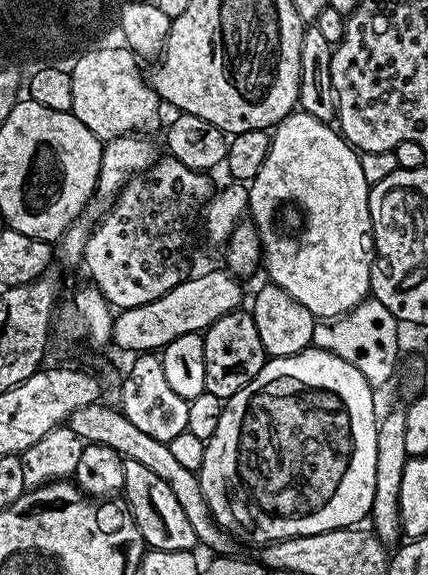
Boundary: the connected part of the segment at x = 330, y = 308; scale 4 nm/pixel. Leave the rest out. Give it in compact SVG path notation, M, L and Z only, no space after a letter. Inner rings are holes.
M301 108L296 109L289 116L285 116L270 131L267 143L267 155L257 172L257 176L252 178L247 192L247 209L249 211L249 221L255 225L255 230L259 234L259 246L263 249L261 259L262 269L267 269L270 285L285 288L297 304L305 304L309 312L316 320L330 320L339 318L342 314L348 314L357 304L361 304L371 294L371 266L375 262L375 241L373 240L373 224L371 223L371 213L369 212L369 196L371 186L365 180L364 169L361 168L360 151L347 143L342 134L334 125L317 120L317 116L309 116Z

